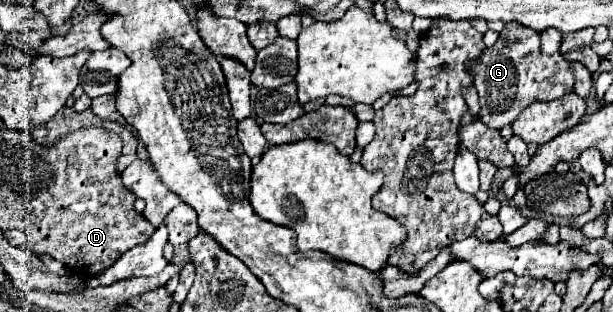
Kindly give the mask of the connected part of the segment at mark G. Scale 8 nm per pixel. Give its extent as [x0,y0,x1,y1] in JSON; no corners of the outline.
[471,22,575,130]

